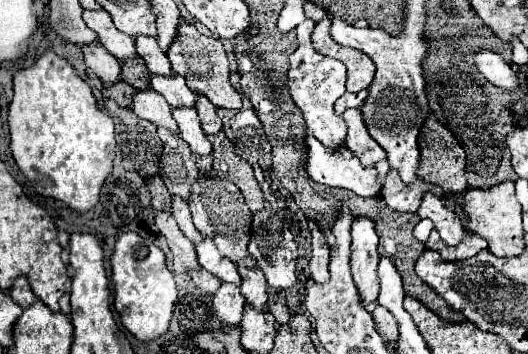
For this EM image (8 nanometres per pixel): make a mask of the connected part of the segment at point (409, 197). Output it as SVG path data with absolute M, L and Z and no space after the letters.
M390 169L388 179L386 179L380 195L390 209L417 214L424 191L432 191L434 195L442 197L442 191L436 185L430 185L430 183L424 183L424 181L416 181L412 185L406 185L400 179L400 175L394 169Z

